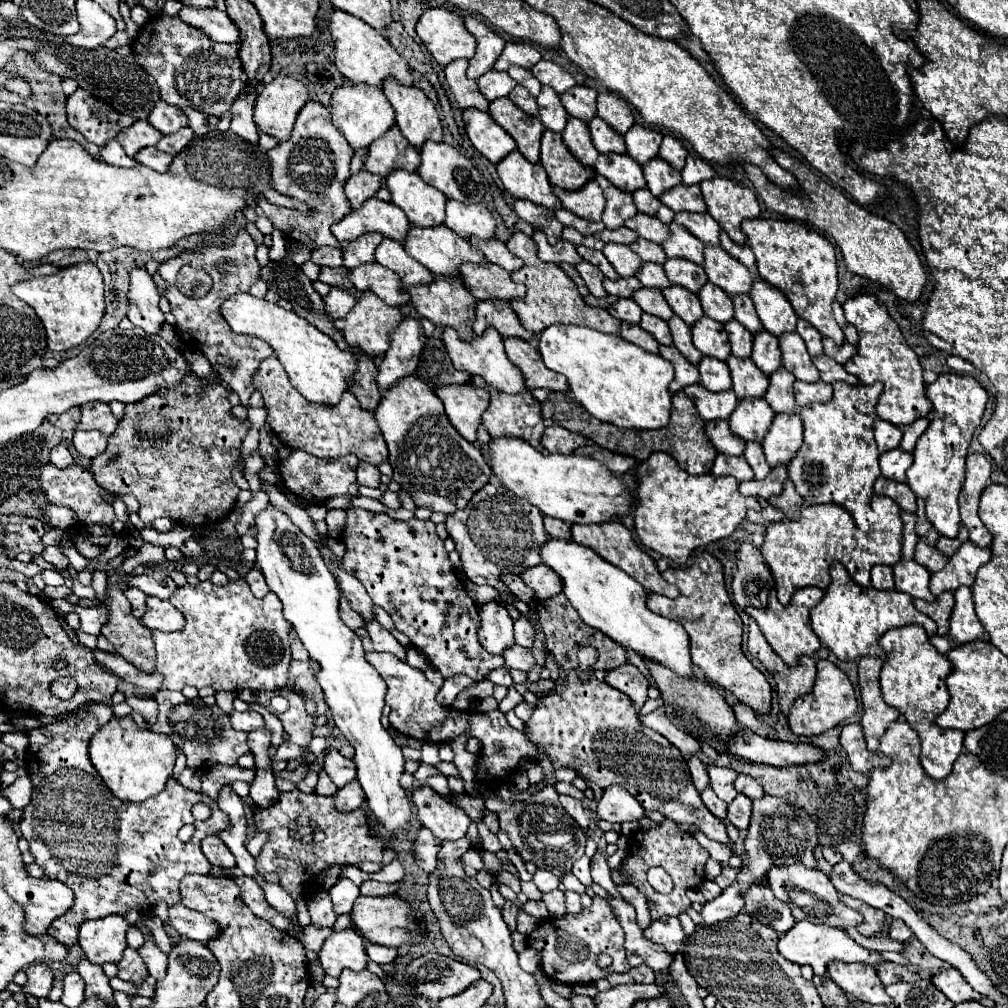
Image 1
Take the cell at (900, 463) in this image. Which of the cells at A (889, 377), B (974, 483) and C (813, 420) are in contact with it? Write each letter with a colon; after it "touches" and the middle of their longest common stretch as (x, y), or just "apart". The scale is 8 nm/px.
A: apart
B: apart
C: touches (879, 464)

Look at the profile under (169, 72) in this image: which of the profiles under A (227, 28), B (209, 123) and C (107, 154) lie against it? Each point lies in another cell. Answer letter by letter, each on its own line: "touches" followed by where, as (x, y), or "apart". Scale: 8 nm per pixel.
A: touches (205, 32)
B: touches (200, 111)
C: apart

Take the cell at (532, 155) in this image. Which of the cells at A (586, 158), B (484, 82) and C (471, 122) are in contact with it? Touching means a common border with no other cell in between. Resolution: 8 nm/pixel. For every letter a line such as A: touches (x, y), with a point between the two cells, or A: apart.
A: apart
B: touches (498, 97)
C: touches (503, 128)

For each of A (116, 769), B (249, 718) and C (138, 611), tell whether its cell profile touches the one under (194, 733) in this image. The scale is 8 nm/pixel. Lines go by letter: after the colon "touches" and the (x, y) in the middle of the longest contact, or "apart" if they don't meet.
A: touches (165, 735)
B: touches (234, 727)
C: apart

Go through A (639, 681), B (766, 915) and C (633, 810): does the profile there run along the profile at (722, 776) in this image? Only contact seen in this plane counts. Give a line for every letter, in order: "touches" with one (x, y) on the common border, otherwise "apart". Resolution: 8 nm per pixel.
A: apart
B: apart
C: apart

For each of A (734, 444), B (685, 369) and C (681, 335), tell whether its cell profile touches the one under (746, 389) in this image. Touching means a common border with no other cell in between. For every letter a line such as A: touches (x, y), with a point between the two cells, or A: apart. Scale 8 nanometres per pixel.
A: apart
B: apart
C: apart

